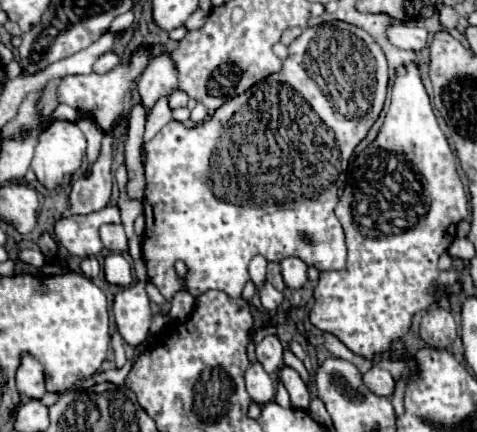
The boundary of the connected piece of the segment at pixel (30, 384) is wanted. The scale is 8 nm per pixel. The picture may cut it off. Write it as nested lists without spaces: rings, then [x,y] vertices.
[[[30,353],[20,359],[20,369],[16,371],[16,385],[18,391],[30,399],[40,399],[46,393],[44,367]]]

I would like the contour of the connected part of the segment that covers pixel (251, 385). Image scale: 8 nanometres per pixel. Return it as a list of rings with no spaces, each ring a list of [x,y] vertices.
[[[252,363],[246,369],[246,389],[248,389],[248,395],[252,397],[252,401],[256,401],[260,405],[272,401],[274,399],[274,393],[276,393],[274,381],[262,369],[260,363]]]

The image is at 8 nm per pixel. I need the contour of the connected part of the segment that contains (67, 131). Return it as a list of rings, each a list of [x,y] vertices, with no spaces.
[[[54,121],[42,131],[40,141],[36,143],[34,149],[34,159],[30,169],[36,173],[40,185],[52,191],[64,183],[66,175],[72,175],[80,169],[84,153],[86,153],[86,141],[84,141],[84,133],[80,133],[80,127],[72,121]]]

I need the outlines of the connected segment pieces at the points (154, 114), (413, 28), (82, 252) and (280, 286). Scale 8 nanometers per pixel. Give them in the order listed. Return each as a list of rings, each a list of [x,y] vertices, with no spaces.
[[[162,97],[150,111],[150,117],[146,119],[146,131],[144,131],[143,143],[152,139],[160,130],[172,121],[172,113],[166,113],[166,97]]]
[[[400,21],[388,29],[388,39],[400,49],[420,53],[428,47],[430,35],[424,27],[416,26],[416,21],[408,21],[408,23]]]
[[[104,207],[102,211],[88,215],[60,217],[54,225],[54,235],[68,253],[76,257],[92,257],[104,249],[98,237],[98,227],[102,223],[120,223],[118,207]]]
[[[268,263],[266,281],[272,283],[278,291],[284,291],[284,289],[286,289],[286,285],[284,285],[284,281],[282,281],[282,275],[280,275],[280,265],[278,265],[278,263]]]

